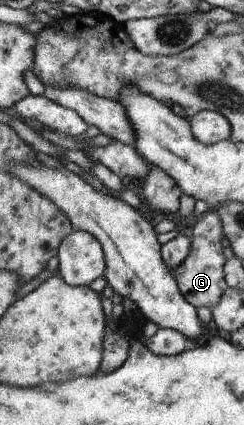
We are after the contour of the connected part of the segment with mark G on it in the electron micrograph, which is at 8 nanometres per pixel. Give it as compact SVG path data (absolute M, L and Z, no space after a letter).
M209 210L205 213L198 223L193 227L193 237L189 256L185 262L175 266L172 270L173 276L179 284L181 294L192 303L194 307L203 308L203 306L217 305L227 290L227 284L223 280L223 244L221 244L221 216L215 210Z

